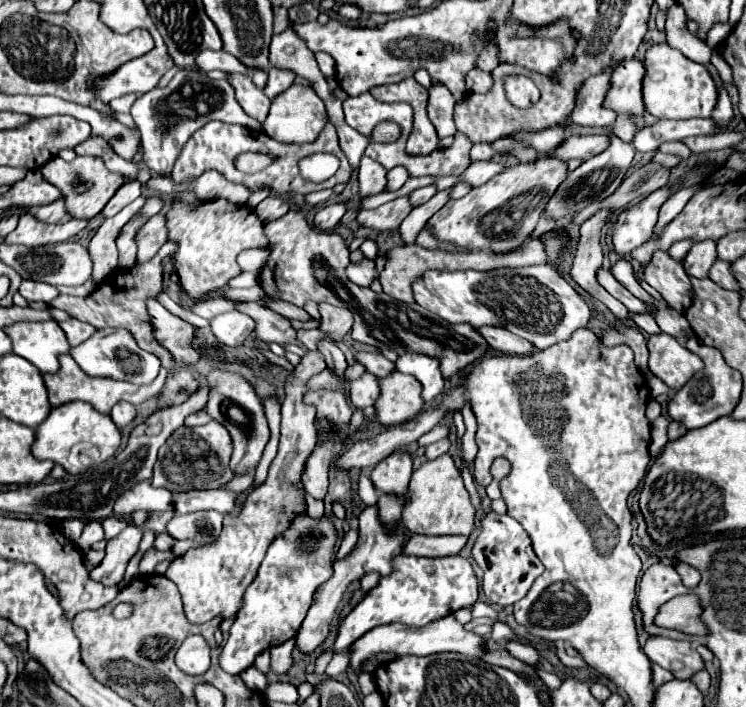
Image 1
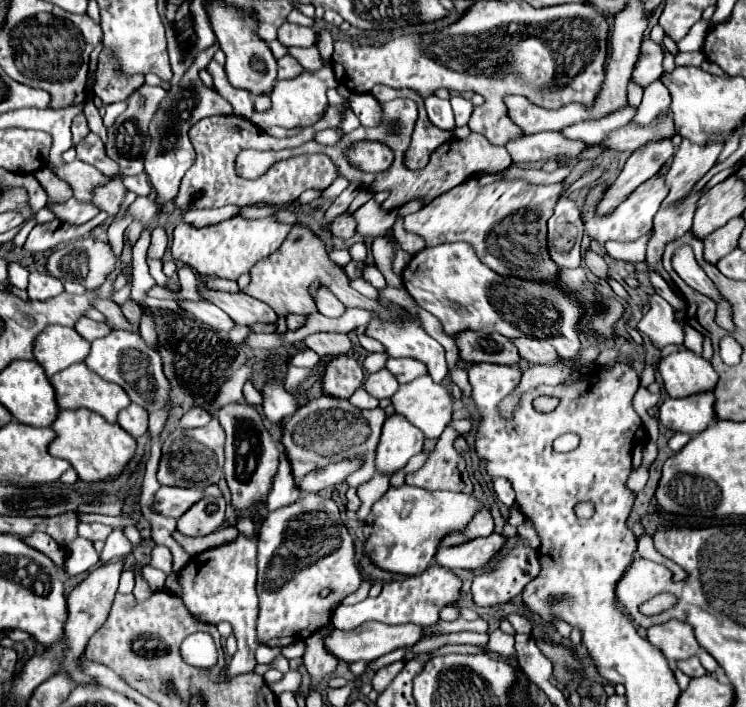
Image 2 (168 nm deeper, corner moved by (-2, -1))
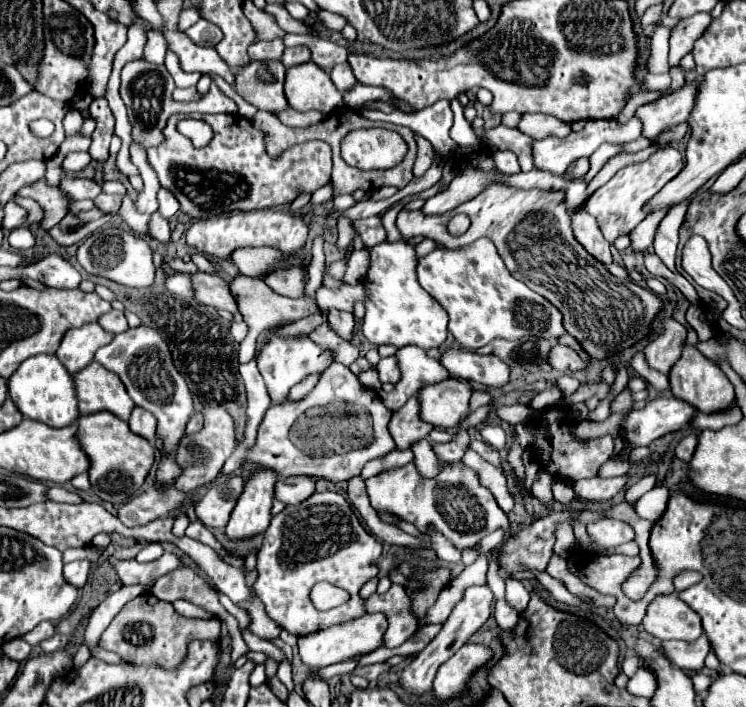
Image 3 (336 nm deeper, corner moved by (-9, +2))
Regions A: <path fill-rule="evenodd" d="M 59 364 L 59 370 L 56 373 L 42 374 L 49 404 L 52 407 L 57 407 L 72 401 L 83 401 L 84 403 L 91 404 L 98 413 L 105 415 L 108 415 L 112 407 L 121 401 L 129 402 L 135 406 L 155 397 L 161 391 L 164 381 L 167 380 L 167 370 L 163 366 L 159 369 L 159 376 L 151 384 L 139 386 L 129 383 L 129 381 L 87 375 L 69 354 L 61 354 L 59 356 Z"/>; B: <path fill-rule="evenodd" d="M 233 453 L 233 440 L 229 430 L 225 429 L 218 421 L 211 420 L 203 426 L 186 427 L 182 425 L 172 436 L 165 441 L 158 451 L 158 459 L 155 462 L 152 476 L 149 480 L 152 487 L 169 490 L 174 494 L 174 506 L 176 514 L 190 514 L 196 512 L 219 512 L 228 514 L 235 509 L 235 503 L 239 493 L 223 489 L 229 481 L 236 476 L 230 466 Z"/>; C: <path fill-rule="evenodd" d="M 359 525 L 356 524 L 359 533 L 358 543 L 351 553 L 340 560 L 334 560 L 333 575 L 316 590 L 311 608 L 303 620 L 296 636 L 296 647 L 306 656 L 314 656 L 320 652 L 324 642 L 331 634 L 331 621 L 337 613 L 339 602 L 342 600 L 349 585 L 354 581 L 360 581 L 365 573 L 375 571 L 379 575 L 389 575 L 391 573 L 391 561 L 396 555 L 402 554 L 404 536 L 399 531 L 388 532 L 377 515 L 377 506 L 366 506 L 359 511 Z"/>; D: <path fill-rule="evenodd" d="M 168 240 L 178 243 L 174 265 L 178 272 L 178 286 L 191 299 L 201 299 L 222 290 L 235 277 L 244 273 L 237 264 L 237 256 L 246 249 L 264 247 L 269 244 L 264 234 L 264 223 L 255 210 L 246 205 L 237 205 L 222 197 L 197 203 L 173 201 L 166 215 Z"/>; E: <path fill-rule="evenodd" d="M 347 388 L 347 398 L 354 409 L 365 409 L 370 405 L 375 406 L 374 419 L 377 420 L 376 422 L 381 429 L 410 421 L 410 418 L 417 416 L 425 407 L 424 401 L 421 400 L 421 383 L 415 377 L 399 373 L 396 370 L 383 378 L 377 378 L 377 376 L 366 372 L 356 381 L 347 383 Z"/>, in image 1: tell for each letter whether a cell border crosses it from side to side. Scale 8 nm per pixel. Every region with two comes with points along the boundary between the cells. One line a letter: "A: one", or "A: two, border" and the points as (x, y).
A: one
B: two, border (222, 488), (196, 489), (174, 494)
C: one
D: one
E: two, border (378, 378), (379, 392), (374, 404)

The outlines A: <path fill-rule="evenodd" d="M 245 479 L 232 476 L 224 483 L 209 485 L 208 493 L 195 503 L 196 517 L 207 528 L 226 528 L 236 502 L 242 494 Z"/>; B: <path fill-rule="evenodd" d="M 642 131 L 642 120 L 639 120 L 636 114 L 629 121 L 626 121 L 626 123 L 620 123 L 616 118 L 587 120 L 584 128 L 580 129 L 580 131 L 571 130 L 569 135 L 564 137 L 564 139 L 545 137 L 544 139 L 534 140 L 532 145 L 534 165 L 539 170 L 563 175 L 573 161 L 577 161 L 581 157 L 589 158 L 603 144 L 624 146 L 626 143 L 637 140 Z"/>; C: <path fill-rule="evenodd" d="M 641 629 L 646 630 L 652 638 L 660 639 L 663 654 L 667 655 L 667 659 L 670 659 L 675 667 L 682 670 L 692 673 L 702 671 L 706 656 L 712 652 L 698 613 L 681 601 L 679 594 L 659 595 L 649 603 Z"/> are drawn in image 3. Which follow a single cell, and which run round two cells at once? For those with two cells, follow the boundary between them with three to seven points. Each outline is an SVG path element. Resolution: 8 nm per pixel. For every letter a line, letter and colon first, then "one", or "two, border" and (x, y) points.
A: one
B: one
C: two, border (703, 634), (689, 642), (677, 639), (662, 641)

